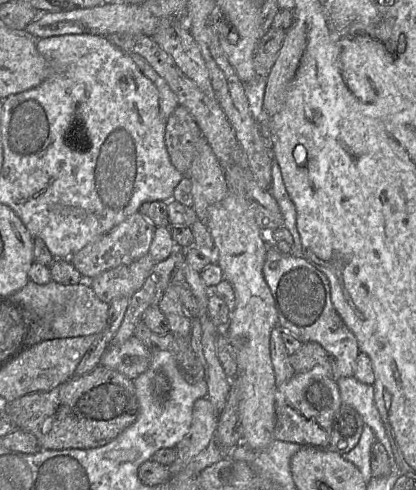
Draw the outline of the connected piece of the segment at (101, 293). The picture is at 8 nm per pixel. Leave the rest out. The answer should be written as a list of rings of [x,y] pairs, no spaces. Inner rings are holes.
[[[147,254],[126,265],[107,270],[87,280],[97,297],[109,303],[118,297],[131,297],[142,288],[156,262]]]

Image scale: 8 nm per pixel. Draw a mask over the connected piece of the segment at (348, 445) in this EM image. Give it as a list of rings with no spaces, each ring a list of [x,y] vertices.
[[[342,403],[333,419],[329,448],[338,454],[346,454],[359,442],[365,423],[351,406]]]

